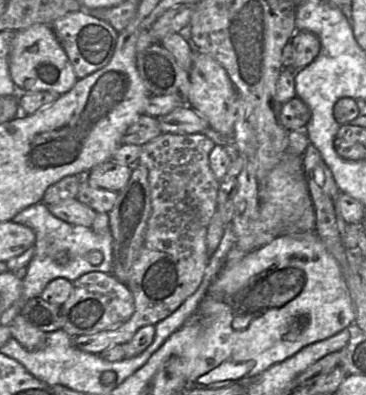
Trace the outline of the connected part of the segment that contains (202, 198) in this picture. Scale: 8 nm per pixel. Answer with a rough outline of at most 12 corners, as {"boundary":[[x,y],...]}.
{"boundary":[[202,133],[141,145],[152,211],[134,313],[72,337],[100,354],[196,292],[220,183]]}

